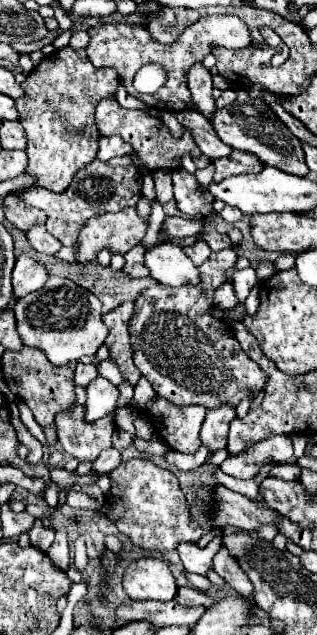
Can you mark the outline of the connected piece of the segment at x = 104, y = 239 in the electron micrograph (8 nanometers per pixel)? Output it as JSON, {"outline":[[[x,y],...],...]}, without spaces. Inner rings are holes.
{"outline":[[[135,206],[123,208],[121,212],[111,212],[105,216],[93,216],[89,224],[81,230],[81,236],[77,240],[79,262],[95,260],[97,252],[101,248],[109,248],[111,252],[125,254],[129,248],[133,248],[147,232],[149,220],[137,214]]]}

